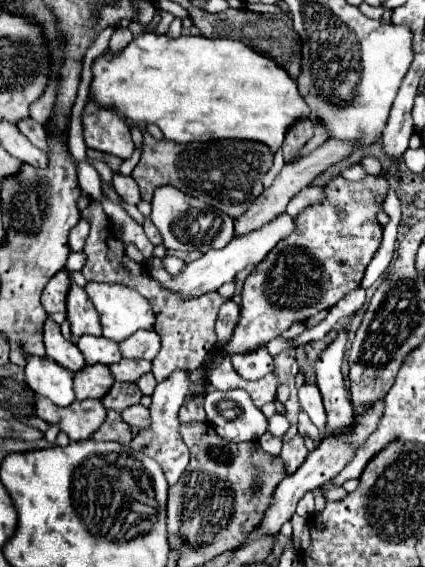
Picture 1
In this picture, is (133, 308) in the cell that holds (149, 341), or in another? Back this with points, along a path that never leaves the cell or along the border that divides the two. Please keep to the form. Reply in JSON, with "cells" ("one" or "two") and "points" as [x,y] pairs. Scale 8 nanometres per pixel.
{"cells":"two","points":[[119,343],[126,341],[126,338],[130,338],[130,336],[133,336],[137,331],[154,331]]}

